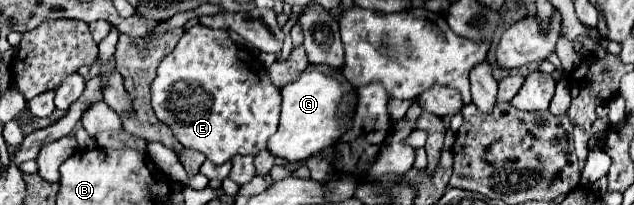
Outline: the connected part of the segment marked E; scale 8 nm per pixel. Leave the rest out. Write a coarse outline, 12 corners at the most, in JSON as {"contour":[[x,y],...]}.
{"contour":[[195,25],[155,115],[223,165],[277,131],[281,93],[225,29]]}

